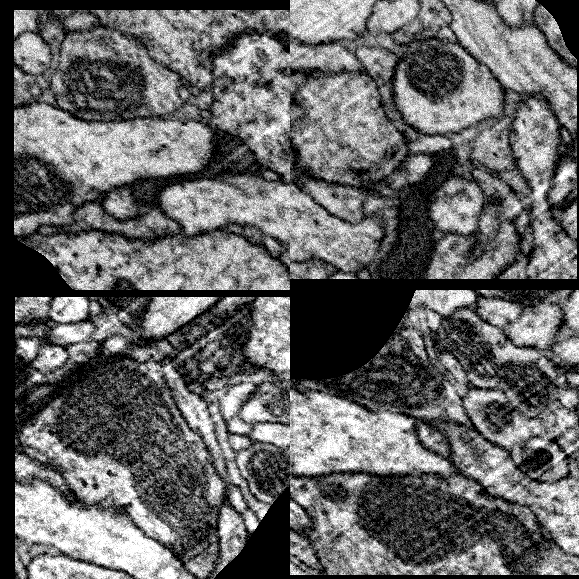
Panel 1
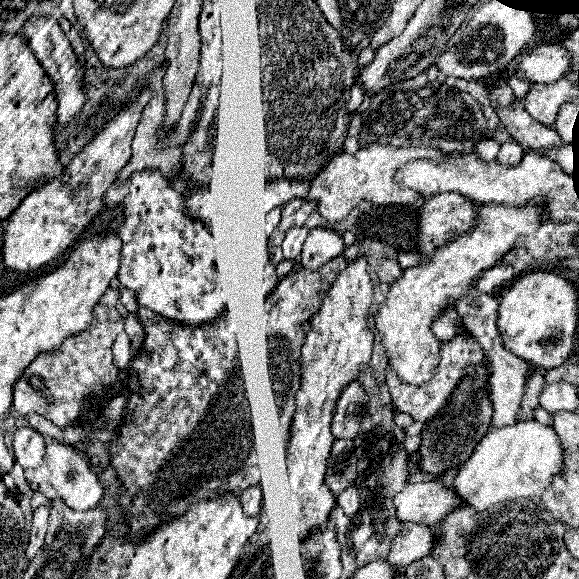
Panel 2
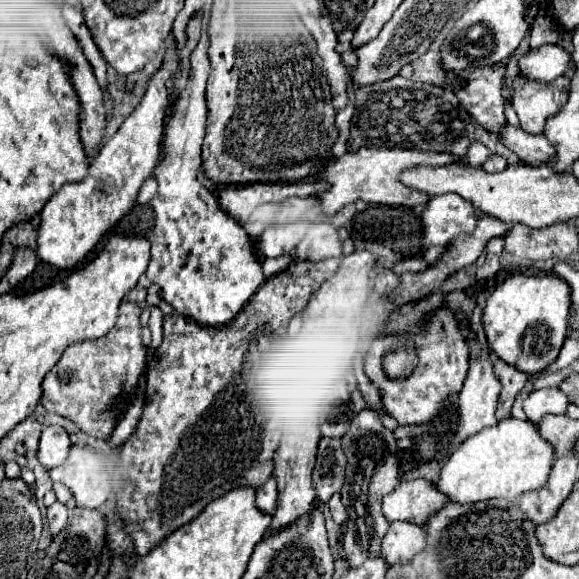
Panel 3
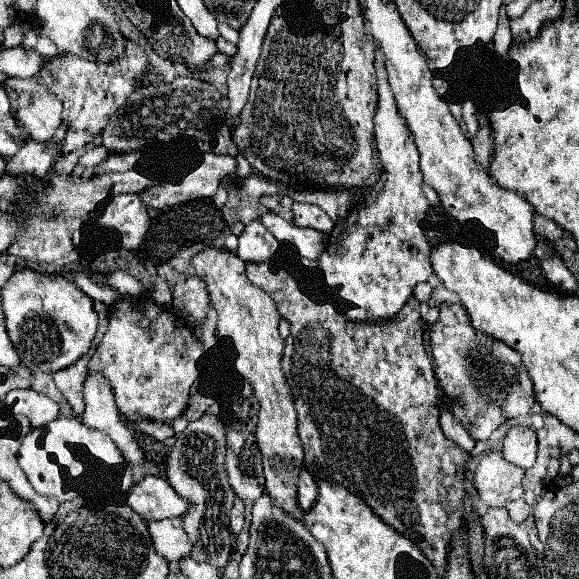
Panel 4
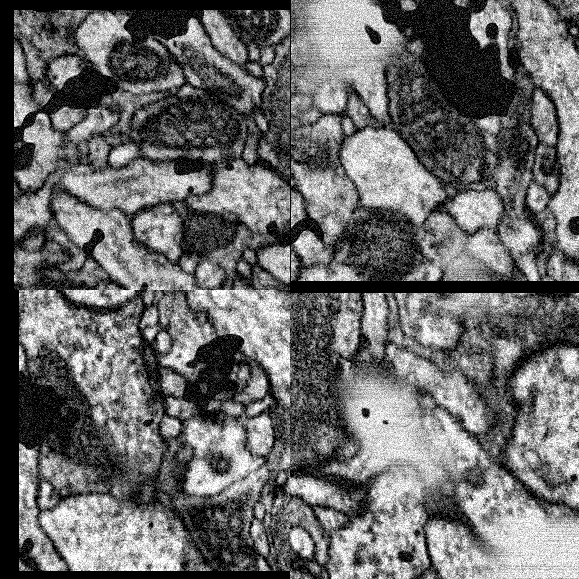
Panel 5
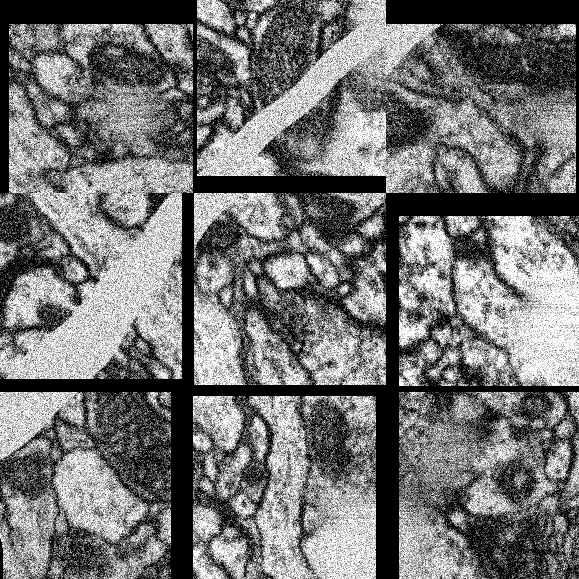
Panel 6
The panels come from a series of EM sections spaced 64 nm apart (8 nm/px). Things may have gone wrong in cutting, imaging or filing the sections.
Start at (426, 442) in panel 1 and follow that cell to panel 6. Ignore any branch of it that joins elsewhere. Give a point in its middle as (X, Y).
(312, 518)

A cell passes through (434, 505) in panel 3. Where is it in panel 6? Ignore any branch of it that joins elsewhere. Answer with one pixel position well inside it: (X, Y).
(199, 523)

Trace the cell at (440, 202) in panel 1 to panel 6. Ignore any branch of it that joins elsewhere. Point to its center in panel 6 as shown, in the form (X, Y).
(128, 204)

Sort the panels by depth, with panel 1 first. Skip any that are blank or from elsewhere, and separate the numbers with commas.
1, 4, 3, 2, 5, 6

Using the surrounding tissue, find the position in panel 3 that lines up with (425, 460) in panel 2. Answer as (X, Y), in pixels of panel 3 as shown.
(404, 462)

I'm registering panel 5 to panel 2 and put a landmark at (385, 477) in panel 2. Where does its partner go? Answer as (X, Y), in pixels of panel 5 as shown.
(502, 181)

